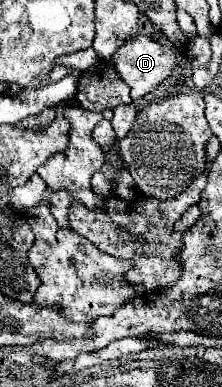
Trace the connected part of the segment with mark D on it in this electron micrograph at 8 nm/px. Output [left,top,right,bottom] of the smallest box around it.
[113,35,181,101]

